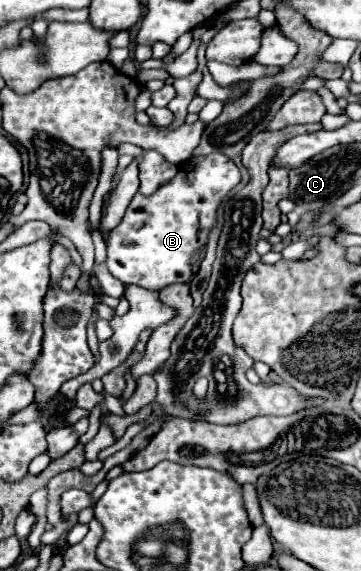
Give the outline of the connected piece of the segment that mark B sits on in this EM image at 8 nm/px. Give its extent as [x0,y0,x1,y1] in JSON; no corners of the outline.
[108,153,240,291]

